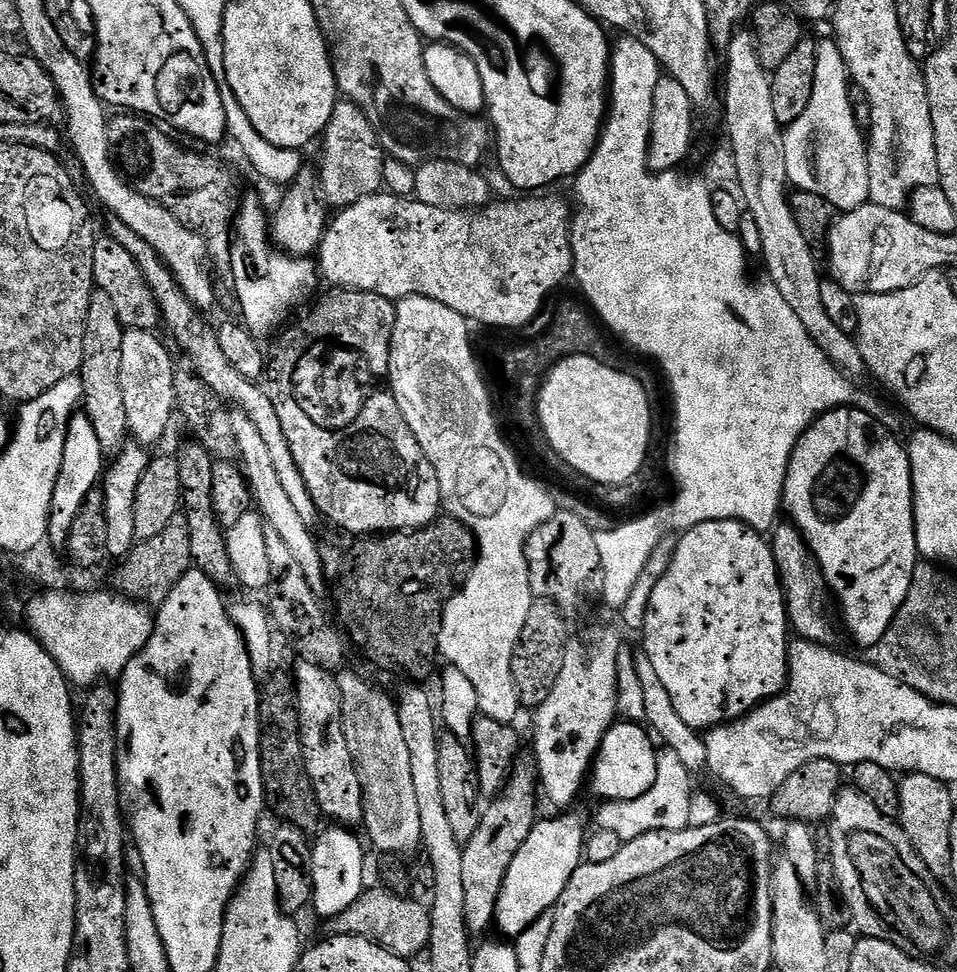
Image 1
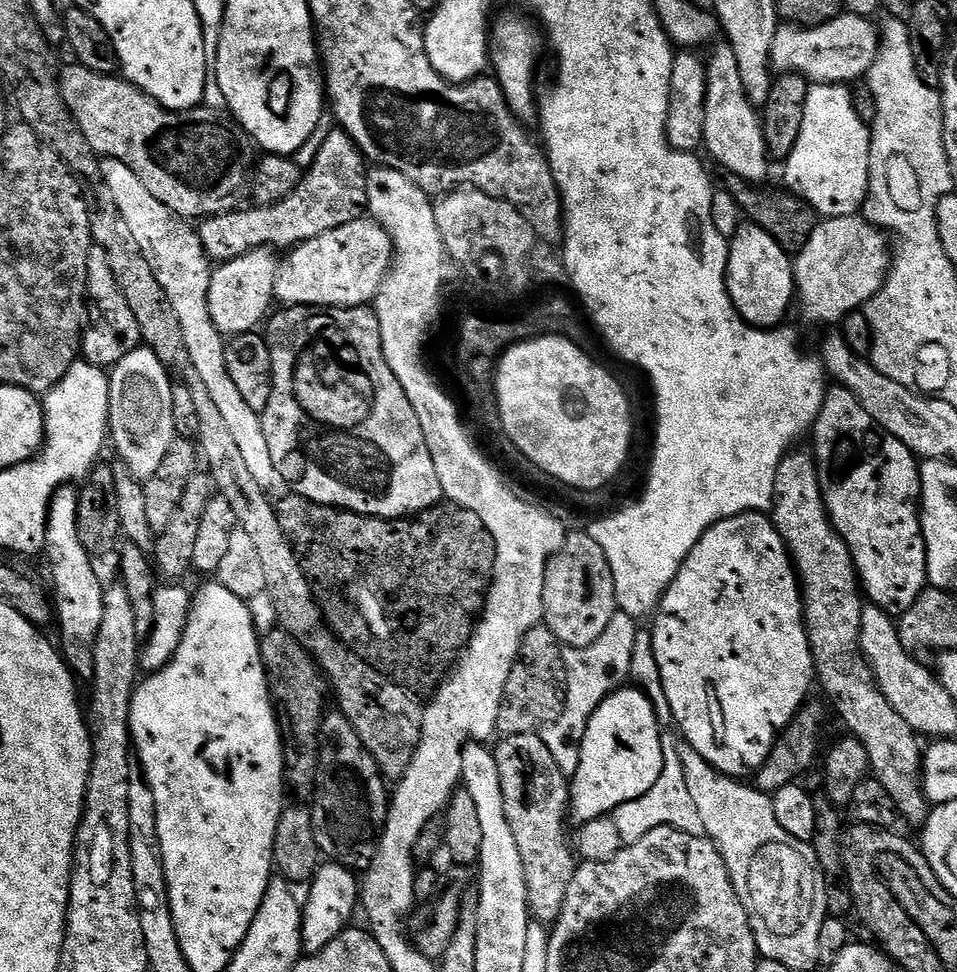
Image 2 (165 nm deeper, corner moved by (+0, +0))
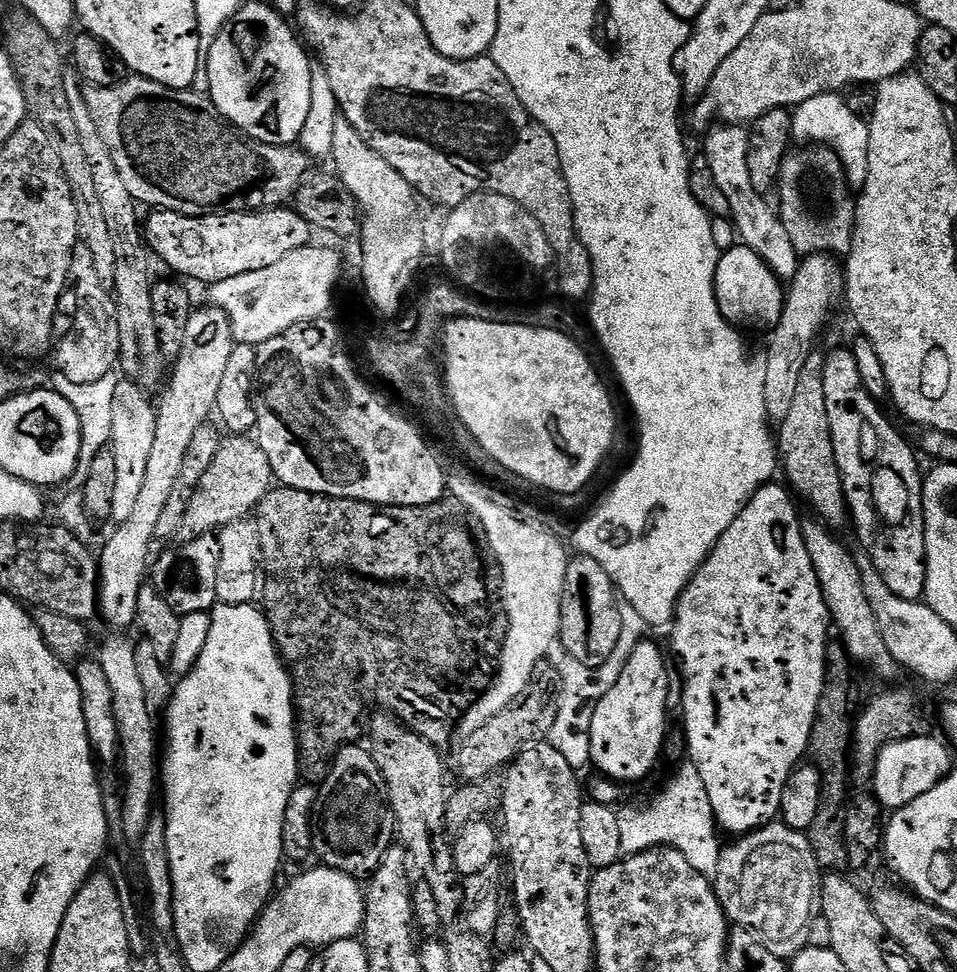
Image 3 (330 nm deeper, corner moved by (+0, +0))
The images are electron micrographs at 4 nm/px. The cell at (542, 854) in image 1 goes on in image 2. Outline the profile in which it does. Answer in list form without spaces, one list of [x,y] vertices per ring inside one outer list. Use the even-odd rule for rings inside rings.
[[[621,686],[602,701],[598,708],[594,710],[594,714],[586,726],[585,736],[580,744],[580,761],[578,762],[577,772],[570,777],[570,816],[577,825],[590,822],[599,816],[609,815],[615,812],[617,808],[624,807],[626,802],[634,802],[638,798],[642,798],[652,789],[654,782],[658,782],[658,778],[662,774],[662,766],[664,765],[666,744],[665,741],[660,741],[660,732],[662,732],[662,725],[656,720],[654,706],[650,706],[650,698],[646,698],[646,694],[640,691],[639,688],[635,686]]]

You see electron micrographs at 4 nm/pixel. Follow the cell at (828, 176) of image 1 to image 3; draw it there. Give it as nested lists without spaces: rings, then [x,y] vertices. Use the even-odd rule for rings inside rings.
[[[823,92],[806,102],[795,105],[792,112],[792,135],[797,141],[811,142],[816,146],[832,149],[838,154],[848,183],[853,189],[863,188],[868,173],[868,151],[870,150],[869,121],[863,116],[854,114],[846,106],[840,92]]]

